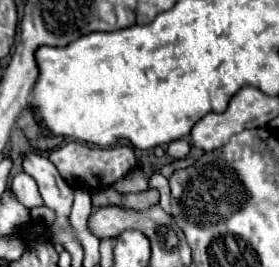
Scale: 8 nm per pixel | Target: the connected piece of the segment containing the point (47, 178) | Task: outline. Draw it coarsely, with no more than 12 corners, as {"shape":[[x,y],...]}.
{"shape":[[29,152],[23,170],[35,178],[53,226],[69,226],[73,188],[49,158]]}

